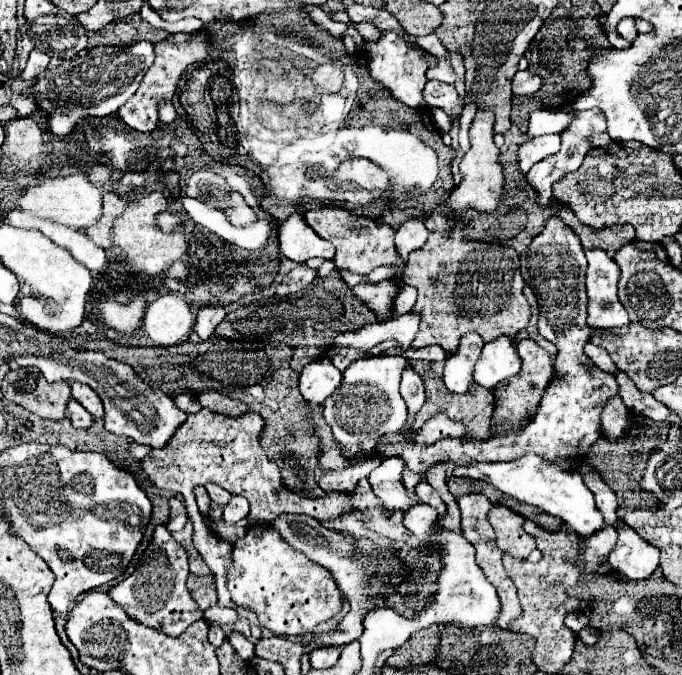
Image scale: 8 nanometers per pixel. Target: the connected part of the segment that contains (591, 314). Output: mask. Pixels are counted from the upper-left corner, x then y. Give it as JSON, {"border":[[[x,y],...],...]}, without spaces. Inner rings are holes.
{"border":[[[586,249],[586,259],[588,325],[596,329],[616,329],[628,325],[628,313],[618,299],[620,267],[600,249]]]}

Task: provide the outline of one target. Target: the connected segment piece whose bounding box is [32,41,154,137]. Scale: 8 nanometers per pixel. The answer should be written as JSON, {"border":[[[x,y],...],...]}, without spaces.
{"border":[[[138,41],[128,47],[98,45],[74,59],[62,61],[56,69],[44,71],[32,95],[36,97],[40,111],[48,115],[48,129],[54,135],[66,137],[74,125],[86,117],[106,117],[116,113],[138,89],[144,73],[154,63],[154,43]]]}

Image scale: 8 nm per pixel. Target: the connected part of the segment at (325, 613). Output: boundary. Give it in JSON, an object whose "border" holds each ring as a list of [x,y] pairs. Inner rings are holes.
{"border":[[[270,523],[250,525],[248,533],[234,543],[232,563],[228,567],[228,591],[238,607],[250,609],[258,615],[262,627],[270,629],[274,635],[284,637],[312,633],[316,625],[336,617],[342,611],[342,593],[334,583],[330,571],[312,563],[304,553],[298,553],[286,539],[280,539],[278,531]]]}

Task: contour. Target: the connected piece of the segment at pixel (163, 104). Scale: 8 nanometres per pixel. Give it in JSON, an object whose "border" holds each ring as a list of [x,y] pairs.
{"border":[[[160,99],[160,103],[158,103],[158,115],[160,115],[162,123],[172,123],[174,121],[176,111],[174,111],[170,99]]]}

